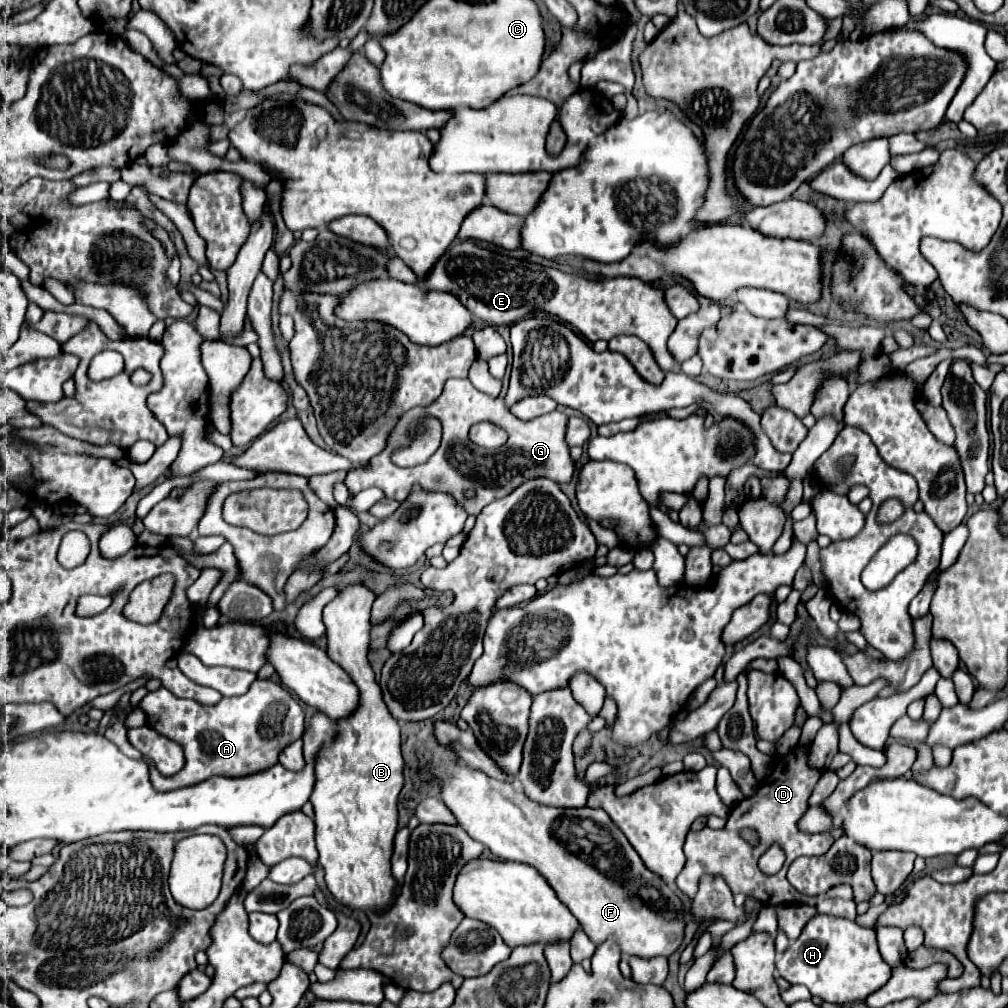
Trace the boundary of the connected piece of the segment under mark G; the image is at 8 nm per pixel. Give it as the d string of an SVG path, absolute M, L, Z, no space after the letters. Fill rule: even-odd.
M448 379L444 385L442 395L426 409L412 409L406 415L402 415L402 421L394 427L390 441L386 449L370 459L370 469L356 469L346 475L346 487L350 493L364 491L368 487L378 487L386 493L386 497L396 499L396 501L406 501L410 495L410 489L414 485L420 485L426 491L442 491L450 493L454 499L458 499L458 505L466 509L468 515L478 515L484 505L502 499L510 495L518 485L524 481L530 481L534 477L546 477L556 483L570 483L578 475L576 461L570 457L570 445L566 445L566 425L568 425L568 415L560 411L546 413L542 417L536 417L532 421L518 421L504 403L502 397L492 399L484 393L480 393L468 379ZM434 417L442 423L442 445L438 451L422 465L416 467L398 467L392 463L392 453L408 447L410 445L410 429L420 425L424 419ZM480 421L492 421L506 429L508 433L508 443L498 447L498 449L482 449L468 439L468 429L474 423ZM464 489L474 489L476 499L468 501L462 497Z

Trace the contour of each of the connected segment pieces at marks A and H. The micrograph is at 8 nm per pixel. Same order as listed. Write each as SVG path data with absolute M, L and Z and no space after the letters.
M258 679L244 695L222 697L222 701L216 705L200 705L198 701L180 699L168 689L160 687L158 691L148 693L138 707L144 709L148 725L164 737L176 741L186 755L182 773L176 773L174 777L156 775L154 761L144 757L144 763L150 771L150 781L158 791L180 789L206 781L214 775L242 777L262 771L278 761L278 753L286 745L300 739L306 721L304 707L288 693L286 687L272 679Z
M814 915L802 929L800 937L776 961L780 977L792 985L804 985L812 995L828 1003L856 1003L878 991L890 979L890 965L882 959L876 943L876 931L860 927L854 921L834 915Z

